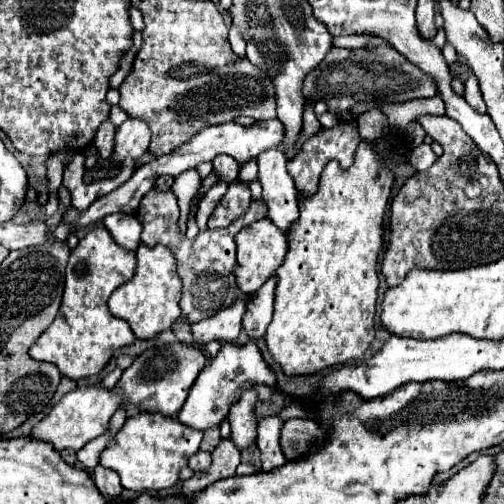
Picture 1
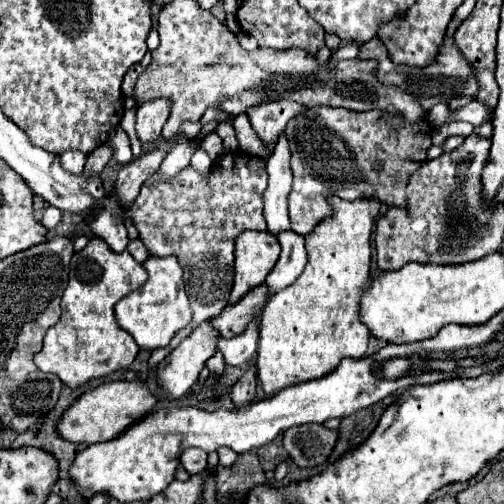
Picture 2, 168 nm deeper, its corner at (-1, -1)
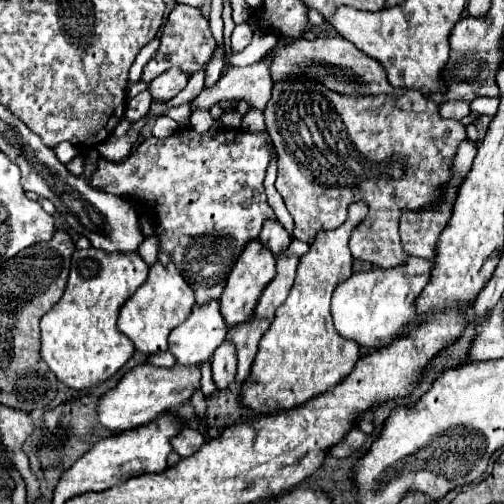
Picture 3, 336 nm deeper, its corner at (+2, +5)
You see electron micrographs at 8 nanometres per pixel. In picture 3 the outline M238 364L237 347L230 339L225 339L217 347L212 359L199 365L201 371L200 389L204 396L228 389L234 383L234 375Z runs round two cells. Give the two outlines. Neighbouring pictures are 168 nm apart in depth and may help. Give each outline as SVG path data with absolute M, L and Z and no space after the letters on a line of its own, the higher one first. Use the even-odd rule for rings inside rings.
M225 339L215 350L211 361L213 381L218 391L228 389L234 383L238 357L236 343Z
M206 360L202 364L198 364L201 371L200 389L204 396L208 397L211 393L218 391L215 382L213 381L211 361Z

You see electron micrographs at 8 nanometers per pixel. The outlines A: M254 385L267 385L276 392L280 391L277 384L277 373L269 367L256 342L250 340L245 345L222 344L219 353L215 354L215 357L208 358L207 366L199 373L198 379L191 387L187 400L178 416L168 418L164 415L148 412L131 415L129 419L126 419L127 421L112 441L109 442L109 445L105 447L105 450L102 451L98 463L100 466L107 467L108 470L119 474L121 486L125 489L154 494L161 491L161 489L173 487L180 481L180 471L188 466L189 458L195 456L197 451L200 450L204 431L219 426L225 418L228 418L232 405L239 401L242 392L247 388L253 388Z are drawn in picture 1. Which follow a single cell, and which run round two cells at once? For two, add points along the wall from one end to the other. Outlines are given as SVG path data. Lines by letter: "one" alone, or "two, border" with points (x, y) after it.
A: two, border (174, 417), (188, 426), (203, 431)

